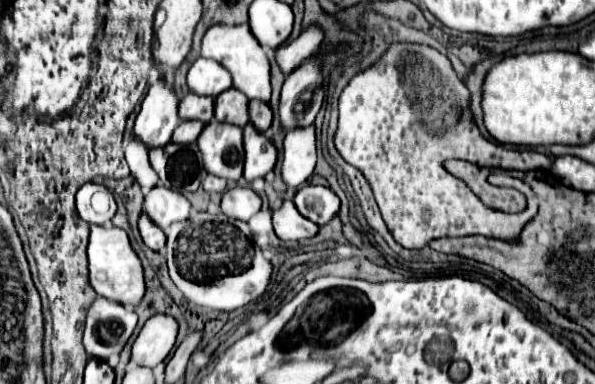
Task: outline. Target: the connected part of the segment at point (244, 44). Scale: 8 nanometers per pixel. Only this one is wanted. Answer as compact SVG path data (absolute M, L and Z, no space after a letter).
M215 24L215 26L211 26L201 40L201 56L221 62L221 66L225 66L225 70L229 70L229 74L233 78L233 88L241 90L249 100L257 98L261 102L269 102L269 98L271 98L269 60L267 60L265 52L261 50L257 38L251 34L247 24L239 24L239 26Z

